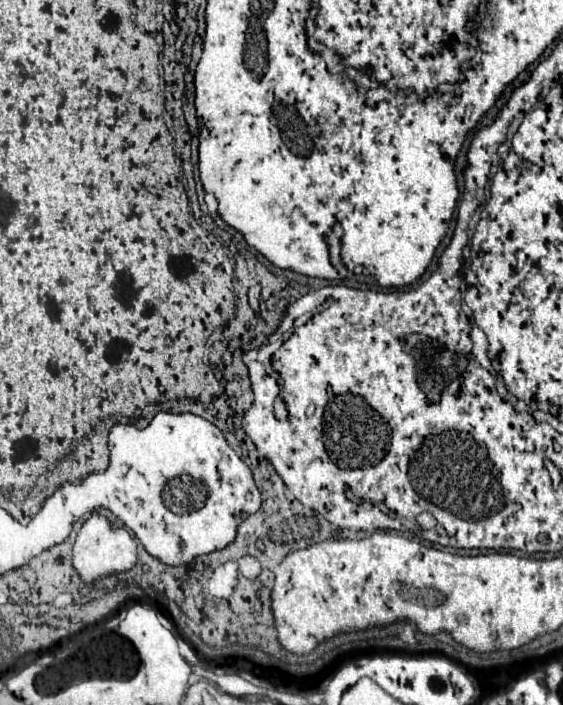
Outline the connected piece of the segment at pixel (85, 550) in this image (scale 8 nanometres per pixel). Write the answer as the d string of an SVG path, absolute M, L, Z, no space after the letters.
M94 512L82 524L82 528L78 532L78 538L74 542L72 562L74 562L74 568L80 572L80 576L86 582L90 582L90 580L106 576L106 574L130 570L136 564L136 548L138 548L138 540L128 528L114 528L106 516Z

